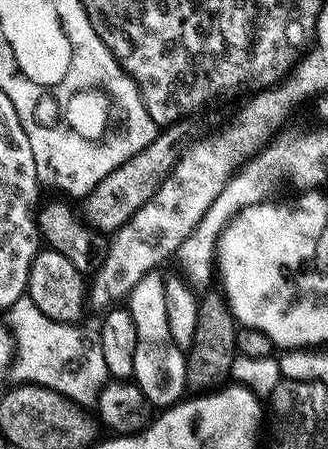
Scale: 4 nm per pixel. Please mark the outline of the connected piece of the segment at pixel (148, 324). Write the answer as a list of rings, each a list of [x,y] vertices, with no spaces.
[[[160,273],[145,274],[133,291],[130,292],[127,299],[127,309],[131,320],[135,320],[135,368],[133,369],[132,381],[147,396],[150,406],[160,408],[172,408],[182,401],[186,393],[185,382],[185,359],[186,351],[181,350],[171,340],[171,328],[167,328],[167,296],[165,295],[165,278]]]

